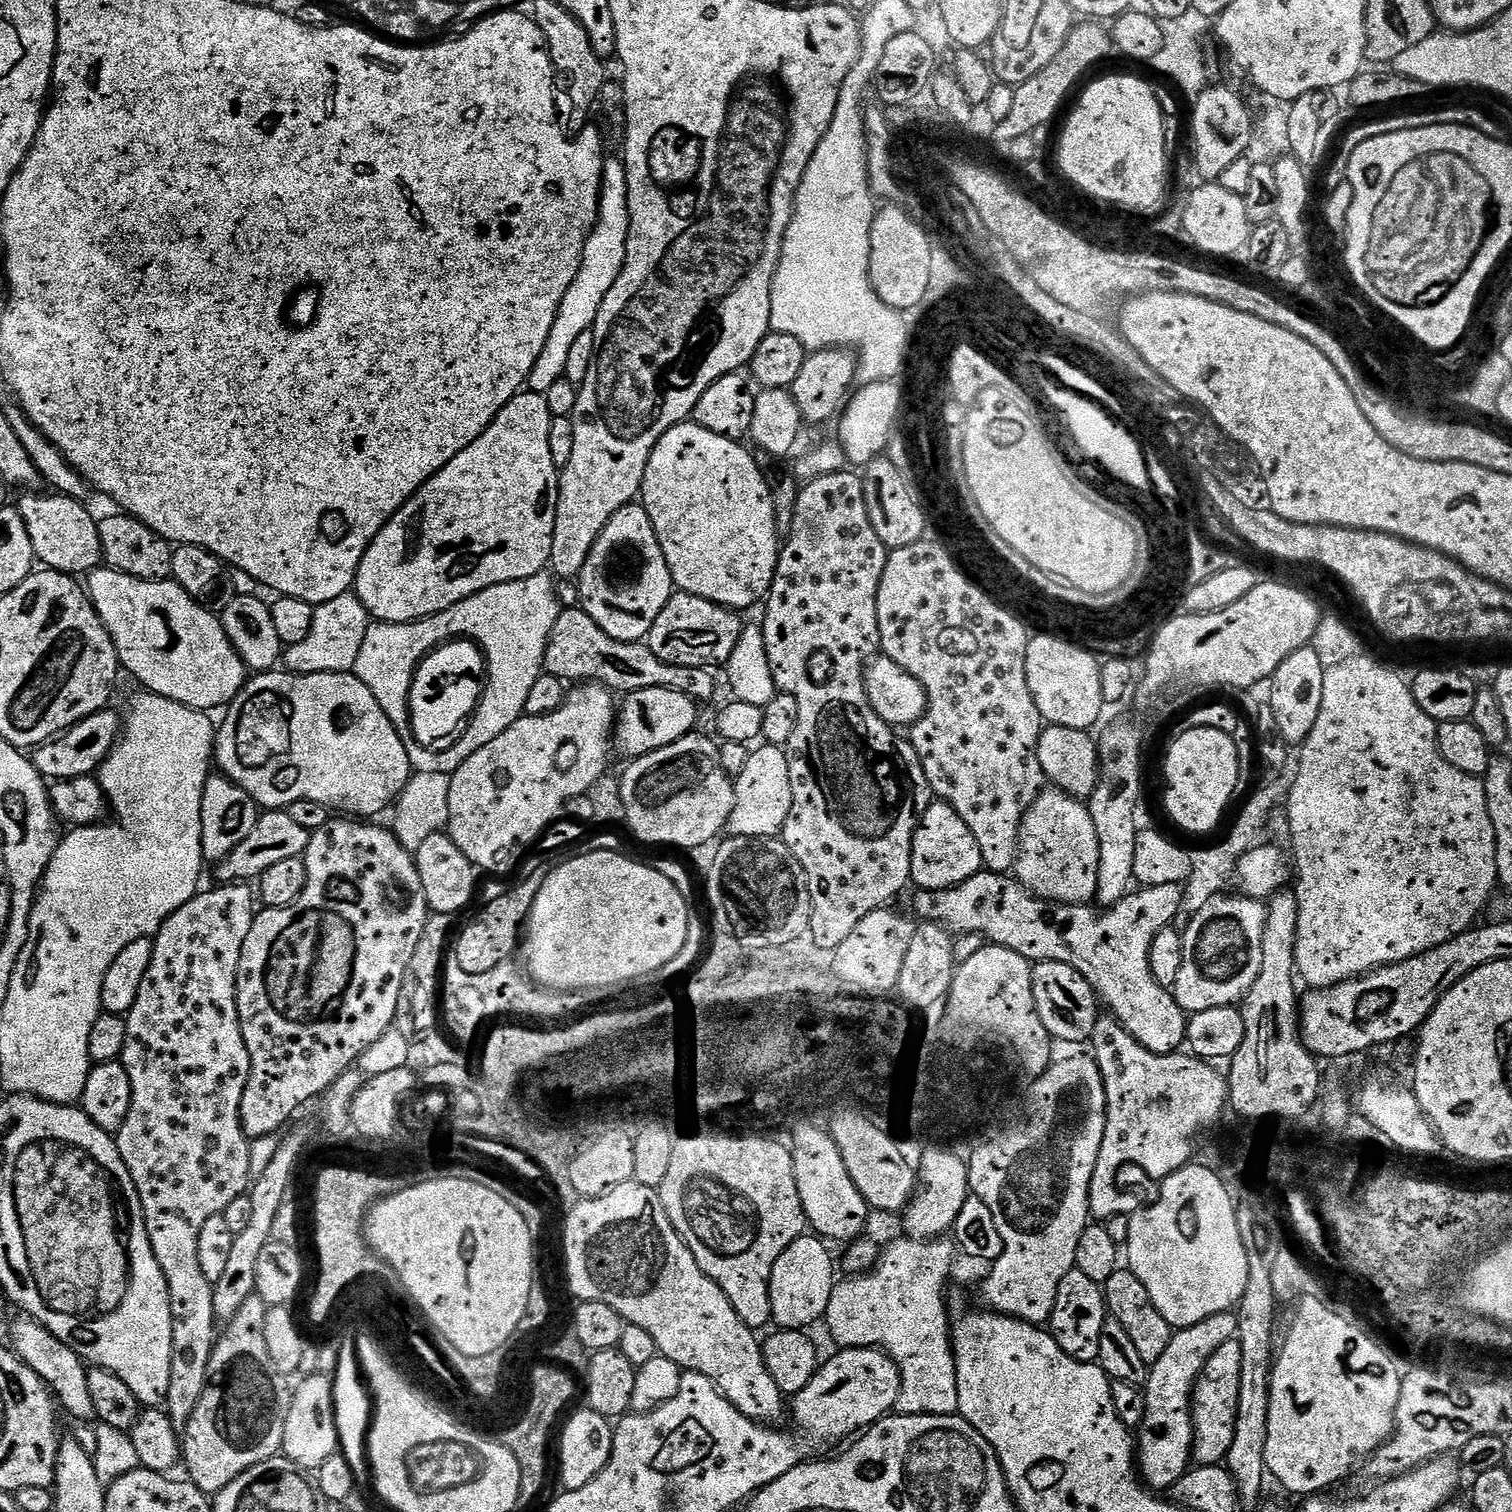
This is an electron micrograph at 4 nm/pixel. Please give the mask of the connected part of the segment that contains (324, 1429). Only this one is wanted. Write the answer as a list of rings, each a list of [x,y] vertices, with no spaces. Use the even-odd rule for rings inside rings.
[[[313,1374],[310,1376],[305,1376],[303,1379],[301,1379],[299,1382],[301,1383],[300,1385],[295,1385],[295,1387],[292,1388],[292,1401],[290,1402],[290,1414],[286,1414],[286,1430],[282,1434],[282,1454],[284,1457],[287,1458],[290,1462],[294,1462],[297,1464],[301,1470],[318,1470],[322,1466],[322,1462],[326,1462],[326,1458],[330,1458],[331,1456],[337,1455],[339,1446],[340,1446],[340,1435],[338,1434],[338,1426],[336,1425],[336,1393],[334,1391],[334,1380],[331,1375],[328,1376],[320,1376],[321,1374]]]

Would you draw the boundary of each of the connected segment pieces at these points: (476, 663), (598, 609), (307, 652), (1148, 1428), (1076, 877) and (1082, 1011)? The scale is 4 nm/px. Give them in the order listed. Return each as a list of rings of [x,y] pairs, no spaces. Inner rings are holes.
[[[452,632],[452,636],[440,636],[436,644],[428,644],[412,666],[414,676],[406,692],[406,724],[412,727],[411,736],[424,747],[426,754],[441,756],[452,752],[465,734],[473,731],[470,720],[476,718],[476,708],[482,702],[482,696],[478,696],[480,658],[474,648],[476,636],[472,632]]]
[[[633,502],[622,506],[622,510],[618,510],[610,522],[606,522],[602,534],[598,534],[598,542],[594,542],[582,566],[578,585],[579,607],[590,614],[600,629],[610,634],[610,638],[634,644],[647,637],[654,626],[654,618],[662,614],[666,602],[672,597],[674,585],[670,566],[666,566],[666,554],[662,554],[662,546],[658,546],[658,534],[654,534],[654,522],[650,522],[650,514],[646,514],[643,503]]]
[[[355,591],[343,592],[329,602],[317,605],[310,634],[298,644],[289,645],[282,656],[285,669],[296,675],[302,673],[352,672],[357,664],[358,653],[370,627],[370,617]]]
[[[1236,1312],[1214,1314],[1194,1326],[1173,1331],[1170,1346],[1166,1346],[1162,1358],[1150,1365],[1144,1388],[1146,1414],[1138,1432],[1138,1471],[1151,1491],[1167,1493],[1178,1478],[1188,1473],[1193,1463],[1192,1391],[1196,1389],[1206,1362],[1214,1358],[1214,1350],[1235,1339]]]
[[[1045,787],[1020,825],[1020,852],[1016,856],[1015,879],[1039,899],[1051,900],[1054,904],[1088,904],[1096,898],[1099,865],[1098,830],[1094,830],[1094,818],[1090,818],[1087,803],[1066,795],[1061,788]]]
[[[1042,960],[1032,964],[1032,989],[1038,1018],[1042,1018],[1042,1026],[1046,1026],[1053,1041],[1084,1045],[1091,1041],[1098,1019],[1098,997],[1082,973],[1074,966],[1066,966],[1066,962]]]

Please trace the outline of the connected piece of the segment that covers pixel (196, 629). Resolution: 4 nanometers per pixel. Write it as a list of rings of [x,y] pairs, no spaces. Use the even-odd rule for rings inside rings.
[[[101,566],[87,573],[86,591],[114,642],[123,671],[129,672],[147,691],[170,698],[187,708],[213,710],[231,704],[244,689],[250,672],[234,650],[223,619],[217,613],[198,606],[198,602],[194,602],[194,598],[190,598],[190,594],[186,594],[186,590],[182,590],[175,580],[143,580]]]

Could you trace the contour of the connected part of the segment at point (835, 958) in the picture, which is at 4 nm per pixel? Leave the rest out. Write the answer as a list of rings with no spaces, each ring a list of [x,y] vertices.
[[[885,906],[866,914],[866,918],[862,918],[862,922],[854,926],[854,934],[850,934],[850,938],[846,938],[846,942],[842,942],[842,946],[831,953],[830,960],[837,978],[842,983],[849,984],[853,993],[863,994],[868,998],[884,998],[896,987],[916,924],[908,921],[902,913],[891,912],[892,910]]]

